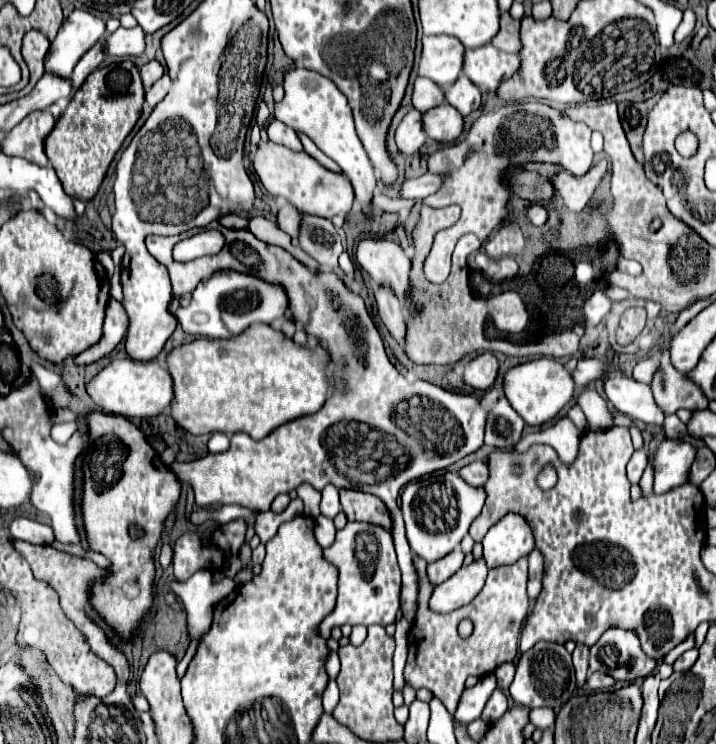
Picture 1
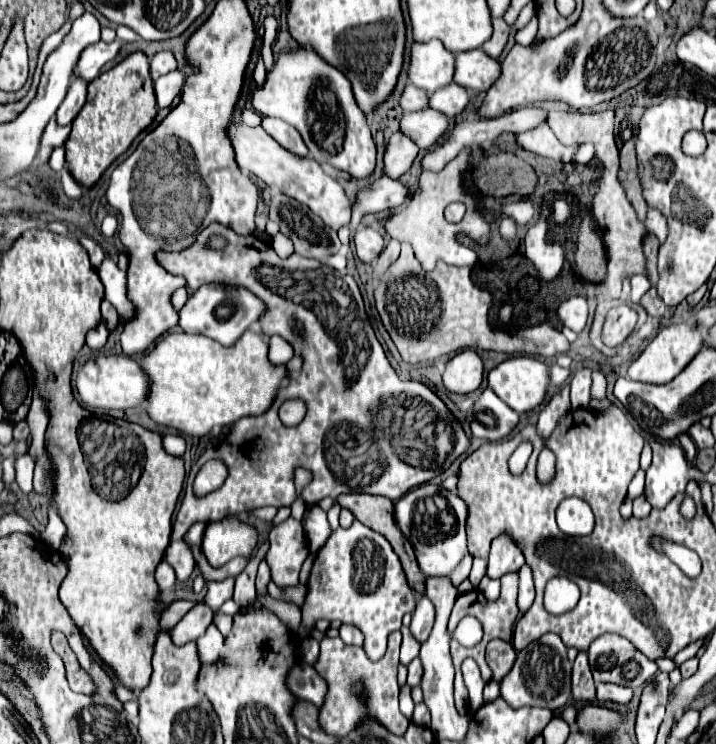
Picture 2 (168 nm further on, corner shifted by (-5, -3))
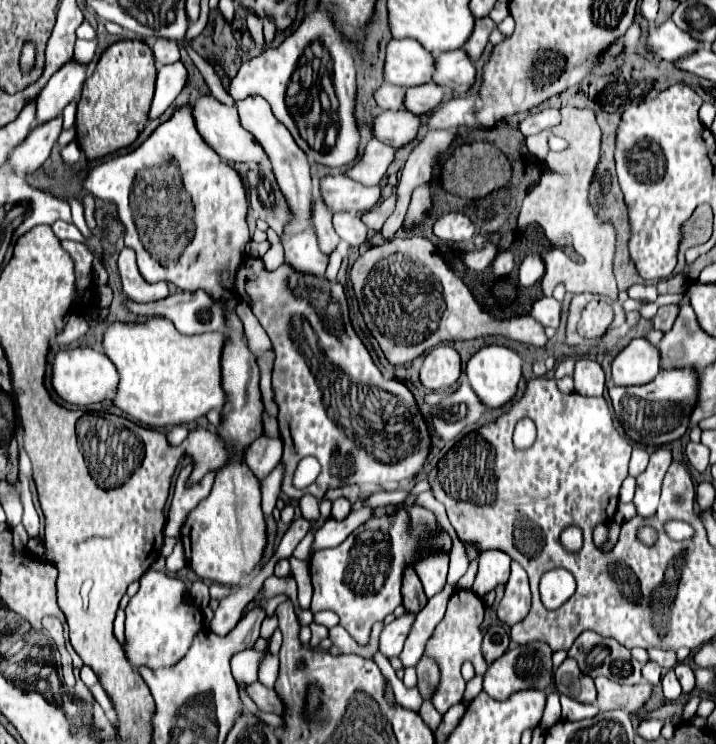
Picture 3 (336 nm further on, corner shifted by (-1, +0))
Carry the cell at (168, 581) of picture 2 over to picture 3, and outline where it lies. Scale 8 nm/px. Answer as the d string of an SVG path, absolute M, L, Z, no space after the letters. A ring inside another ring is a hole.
M148 570L140 578L140 590L130 598L126 606L126 642L124 652L130 664L138 670L140 666L146 668L164 668L174 666L182 656L188 652L196 632L202 630L202 610L194 612L194 602L186 584L180 578L172 578L166 572Z

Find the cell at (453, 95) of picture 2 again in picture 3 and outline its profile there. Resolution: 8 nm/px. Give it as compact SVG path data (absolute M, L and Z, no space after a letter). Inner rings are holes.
M422 84L406 90L404 96L404 108L412 114L430 114L444 98L444 88L438 84Z

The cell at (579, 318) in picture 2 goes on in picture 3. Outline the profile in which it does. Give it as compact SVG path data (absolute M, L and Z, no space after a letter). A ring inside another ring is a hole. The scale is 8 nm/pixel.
M540 298L532 304L530 308L530 316L534 320L538 320L542 326L550 326L550 328L556 328L558 322L560 322L560 302L554 300L554 298Z

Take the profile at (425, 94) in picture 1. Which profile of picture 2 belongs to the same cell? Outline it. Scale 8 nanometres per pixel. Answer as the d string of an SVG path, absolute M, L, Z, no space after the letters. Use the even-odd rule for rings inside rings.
M412 83L406 85L400 105L404 111L422 111L428 107L428 93L422 91L420 87L414 87Z

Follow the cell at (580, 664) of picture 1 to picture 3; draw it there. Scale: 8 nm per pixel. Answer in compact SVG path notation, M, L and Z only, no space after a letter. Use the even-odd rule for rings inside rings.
M566 658L562 662L562 666L558 666L554 670L554 686L556 686L558 694L564 694L564 696L578 700L582 704L596 702L594 680L590 676L582 674L578 664L570 658Z

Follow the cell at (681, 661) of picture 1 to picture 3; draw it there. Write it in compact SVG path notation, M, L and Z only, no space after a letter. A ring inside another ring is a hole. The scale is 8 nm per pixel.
M678 664L674 668L674 672L676 672L676 676L678 676L680 684L682 684L682 692L684 694L692 692L692 688L694 688L694 672L692 672L692 668L688 664Z

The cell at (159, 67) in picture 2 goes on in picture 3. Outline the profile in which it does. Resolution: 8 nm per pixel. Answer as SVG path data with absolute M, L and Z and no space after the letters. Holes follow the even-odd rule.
M158 38L156 44L154 44L154 56L156 56L156 64L162 66L162 64L172 64L172 62L178 62L180 60L180 48L178 48L178 42L176 40L166 40L166 38Z

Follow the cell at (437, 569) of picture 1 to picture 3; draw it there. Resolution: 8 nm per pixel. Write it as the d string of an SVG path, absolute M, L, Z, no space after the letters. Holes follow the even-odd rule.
M422 658L416 666L416 672L418 672L418 690L422 694L422 698L430 700L430 694L432 690L436 688L438 684L438 678L440 678L440 672L438 672L438 666L434 660L430 658Z

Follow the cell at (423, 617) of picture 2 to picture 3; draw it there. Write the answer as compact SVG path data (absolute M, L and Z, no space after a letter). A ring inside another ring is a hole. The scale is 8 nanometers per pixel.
M404 614L402 618L396 618L392 624L384 626L382 634L380 634L380 652L390 658L390 656L398 656L402 646L404 646L404 640L412 628L412 622L414 622L414 616L412 614Z

